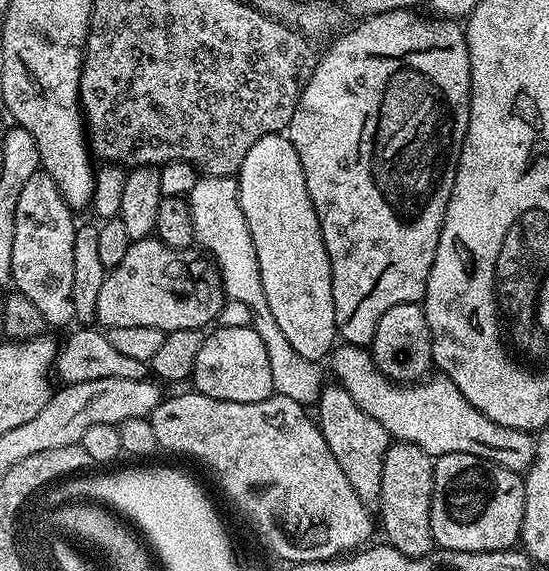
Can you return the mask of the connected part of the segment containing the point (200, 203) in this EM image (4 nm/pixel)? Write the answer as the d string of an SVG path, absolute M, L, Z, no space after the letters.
M201 175L195 181L195 189L187 196L191 209L191 225L196 246L202 247L214 259L216 270L221 277L221 289L226 299L243 301L247 309L251 309L251 326L259 337L263 337L263 345L267 348L267 361L271 361L271 381L274 392L283 397L291 397L302 405L316 404L321 395L323 380L321 380L322 364L315 359L303 357L287 341L287 337L279 330L275 316L271 314L271 305L267 305L267 293L263 293L263 277L259 273L259 257L255 257L255 243L251 241L251 231L247 229L247 219L243 217L243 209L239 205L239 189L237 180L231 175Z

